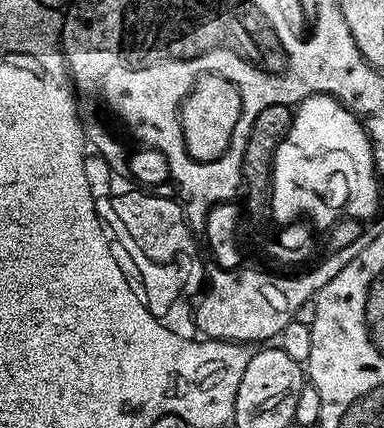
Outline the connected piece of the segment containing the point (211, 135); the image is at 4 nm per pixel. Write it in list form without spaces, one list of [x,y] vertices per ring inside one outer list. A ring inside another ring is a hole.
[[[201,75],[180,104],[181,129],[187,153],[193,160],[209,163],[224,155],[241,117],[241,95],[235,83],[220,75]]]

